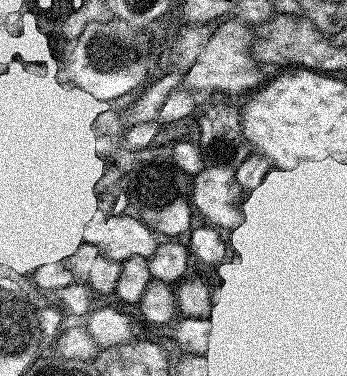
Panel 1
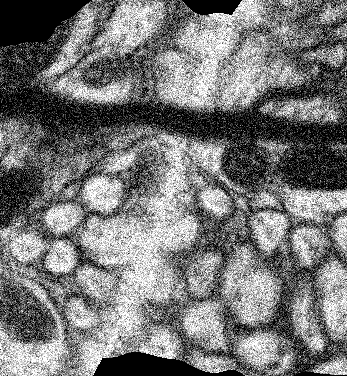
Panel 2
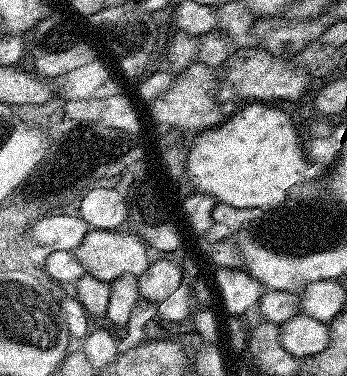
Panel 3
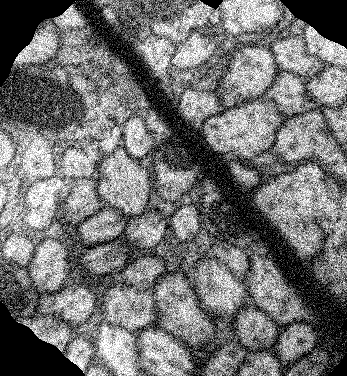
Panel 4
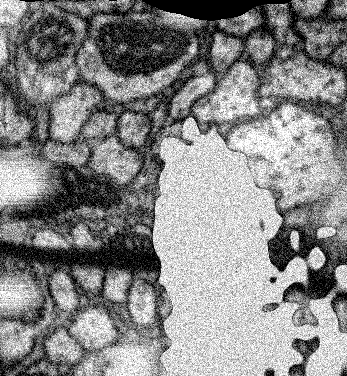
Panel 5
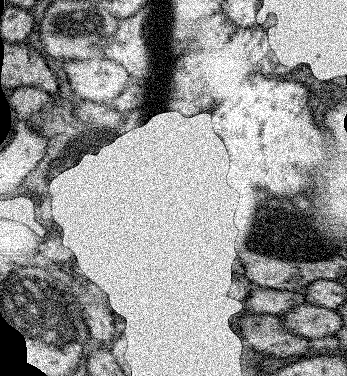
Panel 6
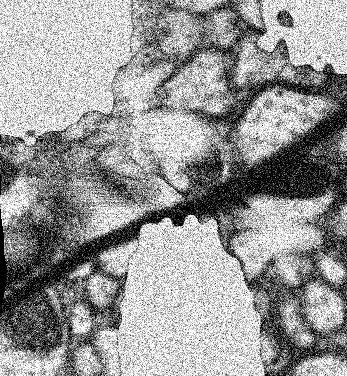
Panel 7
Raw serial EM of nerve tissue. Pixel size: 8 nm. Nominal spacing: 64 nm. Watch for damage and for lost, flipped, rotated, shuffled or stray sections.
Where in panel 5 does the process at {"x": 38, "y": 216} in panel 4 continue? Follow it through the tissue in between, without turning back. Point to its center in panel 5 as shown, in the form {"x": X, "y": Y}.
{"x": 62, "y": 283}

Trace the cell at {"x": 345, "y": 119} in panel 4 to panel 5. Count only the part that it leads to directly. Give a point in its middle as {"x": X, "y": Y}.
{"x": 321, "y": 37}

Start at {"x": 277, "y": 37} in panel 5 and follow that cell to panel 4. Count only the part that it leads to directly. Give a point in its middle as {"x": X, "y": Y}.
{"x": 330, "y": 86}

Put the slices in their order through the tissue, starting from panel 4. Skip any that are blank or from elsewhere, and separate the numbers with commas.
4, 2, 7, 6, 1, 3, 5

